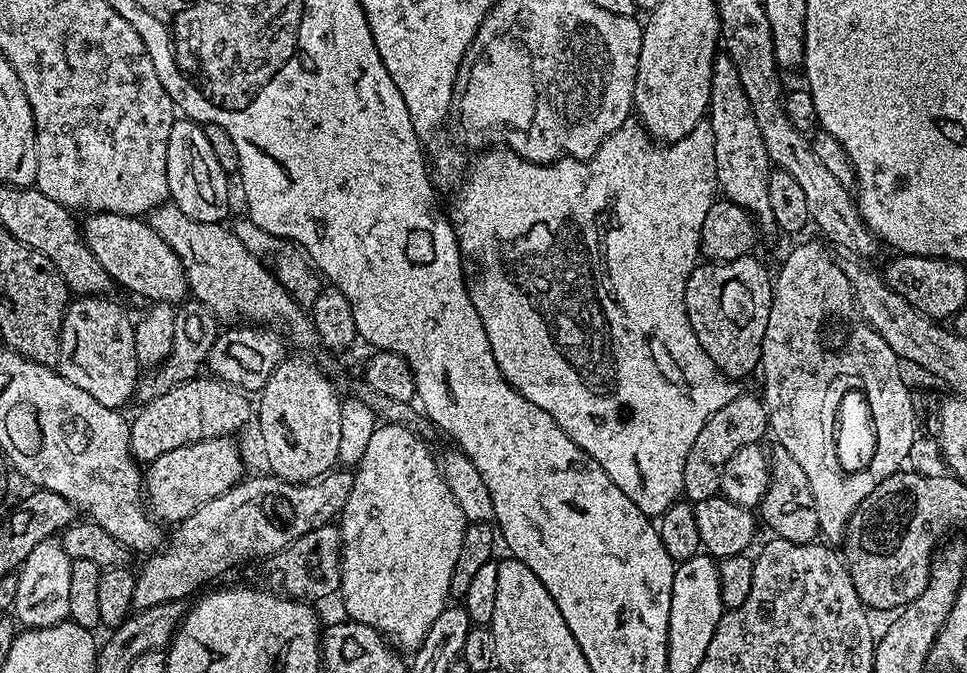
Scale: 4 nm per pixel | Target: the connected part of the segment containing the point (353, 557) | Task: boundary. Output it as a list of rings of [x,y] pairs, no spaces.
[[[381,423],[374,430],[370,442],[366,446],[366,454],[362,454],[362,462],[358,462],[352,472],[352,489],[350,498],[346,498],[346,506],[338,517],[340,530],[340,590],[338,600],[344,603],[344,612],[349,621],[370,626],[379,632],[393,648],[404,654],[415,653],[420,647],[430,626],[434,626],[434,618],[442,614],[442,610],[449,603],[448,587],[450,574],[454,574],[454,562],[458,562],[458,550],[462,550],[462,534],[466,527],[464,511],[458,502],[454,502],[454,494],[450,494],[450,486],[446,486],[444,476],[440,473],[440,462],[437,453],[428,449],[428,444],[415,432],[415,427],[407,424]]]

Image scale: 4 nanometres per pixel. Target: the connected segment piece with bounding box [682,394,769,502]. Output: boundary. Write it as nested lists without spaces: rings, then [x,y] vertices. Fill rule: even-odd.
[[[741,394],[734,398],[734,402],[722,406],[718,414],[714,414],[704,423],[694,446],[690,446],[690,454],[686,458],[686,470],[682,474],[683,495],[692,502],[717,495],[726,462],[730,462],[730,458],[734,458],[734,454],[742,450],[742,446],[760,444],[764,432],[766,436],[768,431],[768,409],[764,407],[764,401],[759,395]]]

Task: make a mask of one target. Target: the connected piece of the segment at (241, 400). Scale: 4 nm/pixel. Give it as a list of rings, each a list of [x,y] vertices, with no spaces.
[[[193,378],[184,381],[181,384],[174,385],[166,390],[164,394],[154,398],[148,403],[139,405],[140,413],[130,420],[130,438],[128,439],[128,447],[135,459],[140,462],[151,462],[162,458],[162,454],[166,454],[169,450],[178,450],[178,446],[186,446],[194,442],[202,442],[206,438],[218,438],[219,436],[232,436],[235,431],[242,427],[248,419],[253,419],[254,404],[252,404],[247,395],[238,388],[232,388],[228,384],[223,384],[221,380],[215,378],[207,378],[208,380],[200,380],[201,378]]]

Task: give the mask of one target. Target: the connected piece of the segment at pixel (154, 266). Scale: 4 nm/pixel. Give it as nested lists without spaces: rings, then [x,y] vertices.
[[[93,212],[85,220],[88,221],[83,221],[82,224],[84,241],[90,246],[94,258],[102,262],[102,270],[106,270],[108,277],[119,287],[121,284],[126,291],[133,292],[136,296],[145,296],[148,302],[180,302],[189,295],[188,279],[178,254],[174,254],[174,250],[170,250],[170,246],[162,242],[162,238],[158,238],[147,219],[113,212]]]

